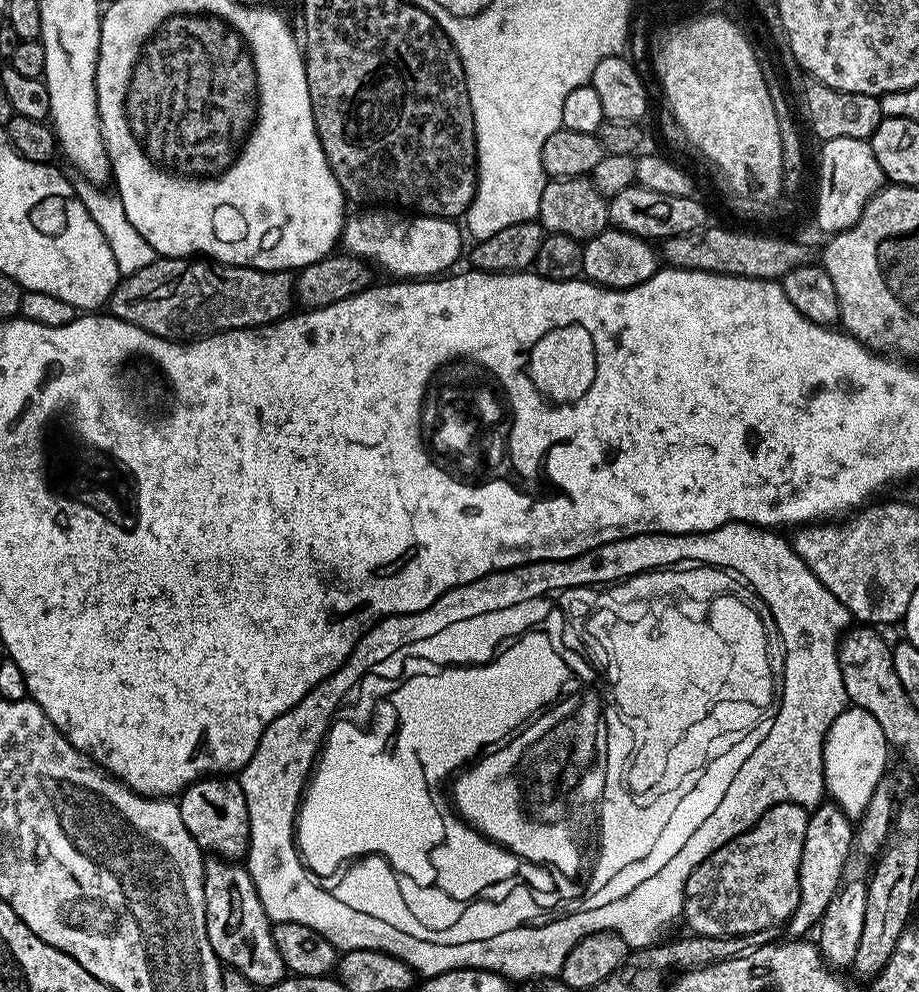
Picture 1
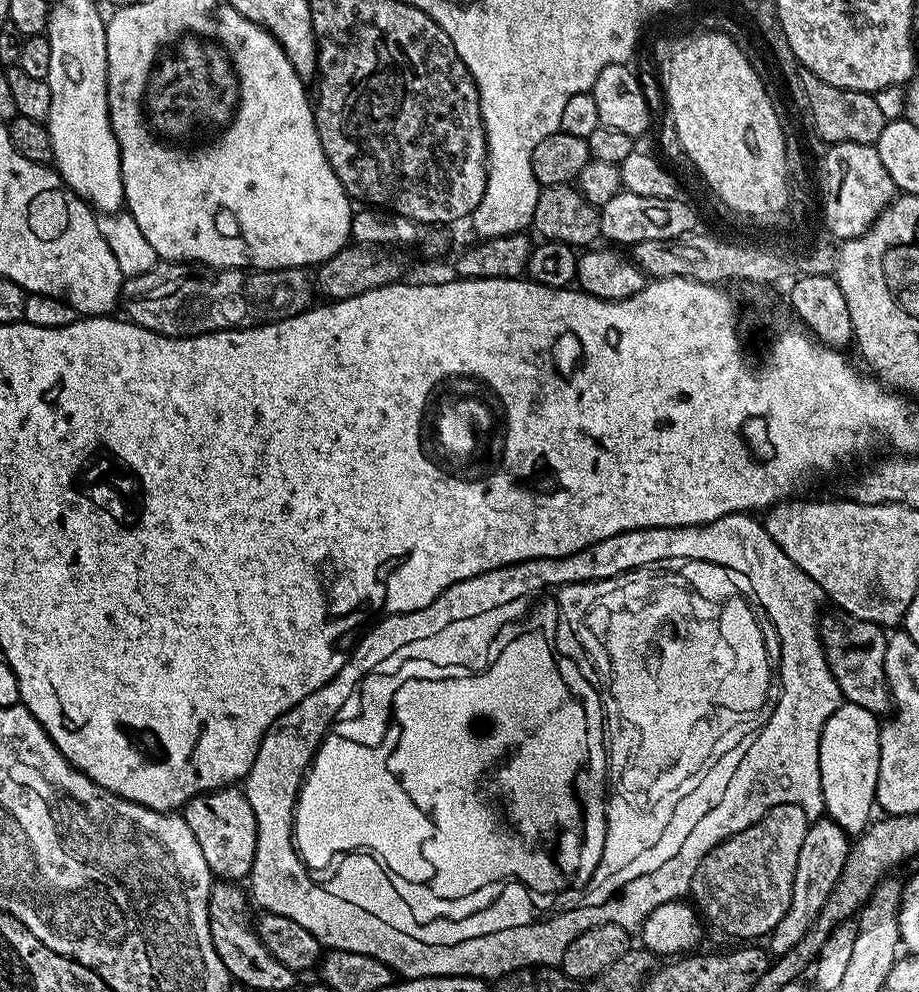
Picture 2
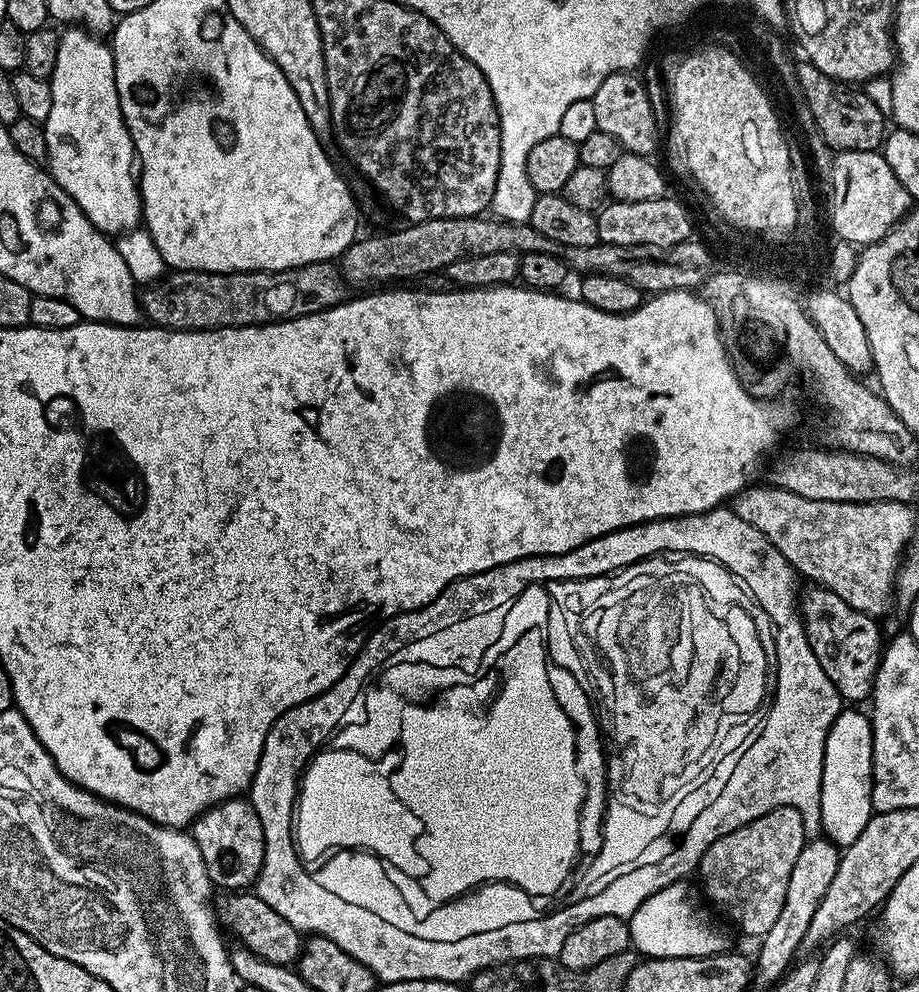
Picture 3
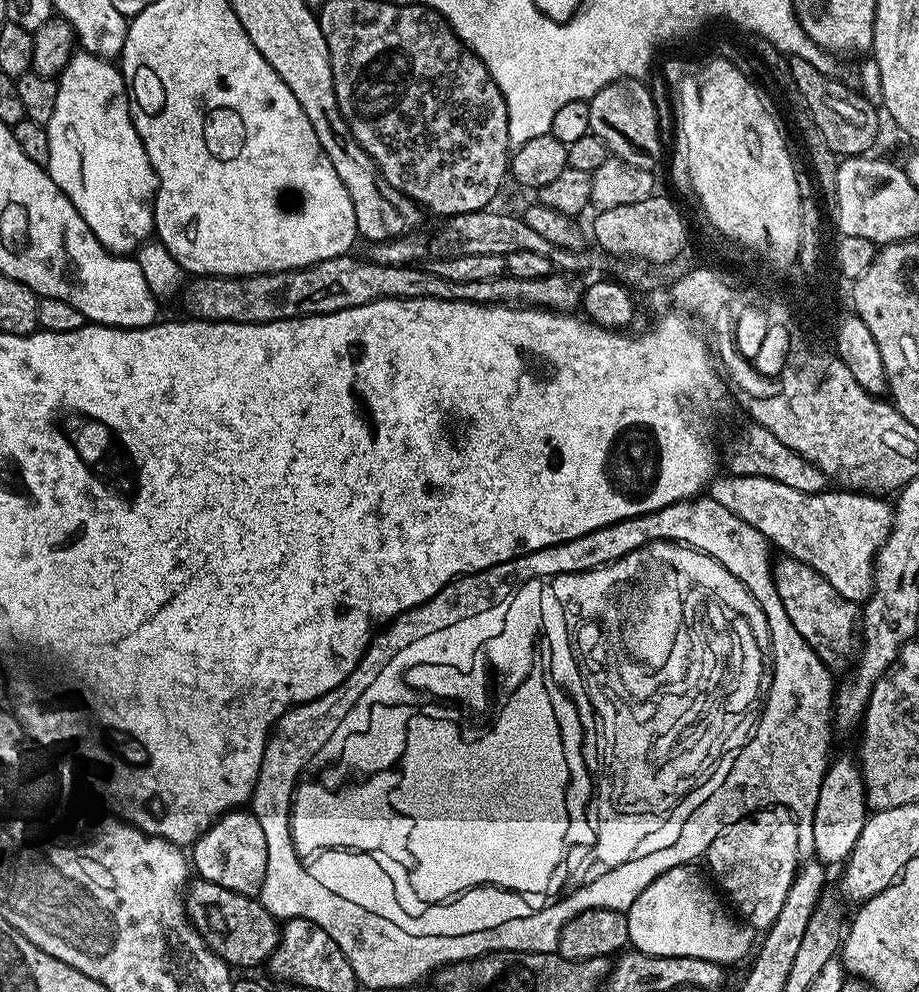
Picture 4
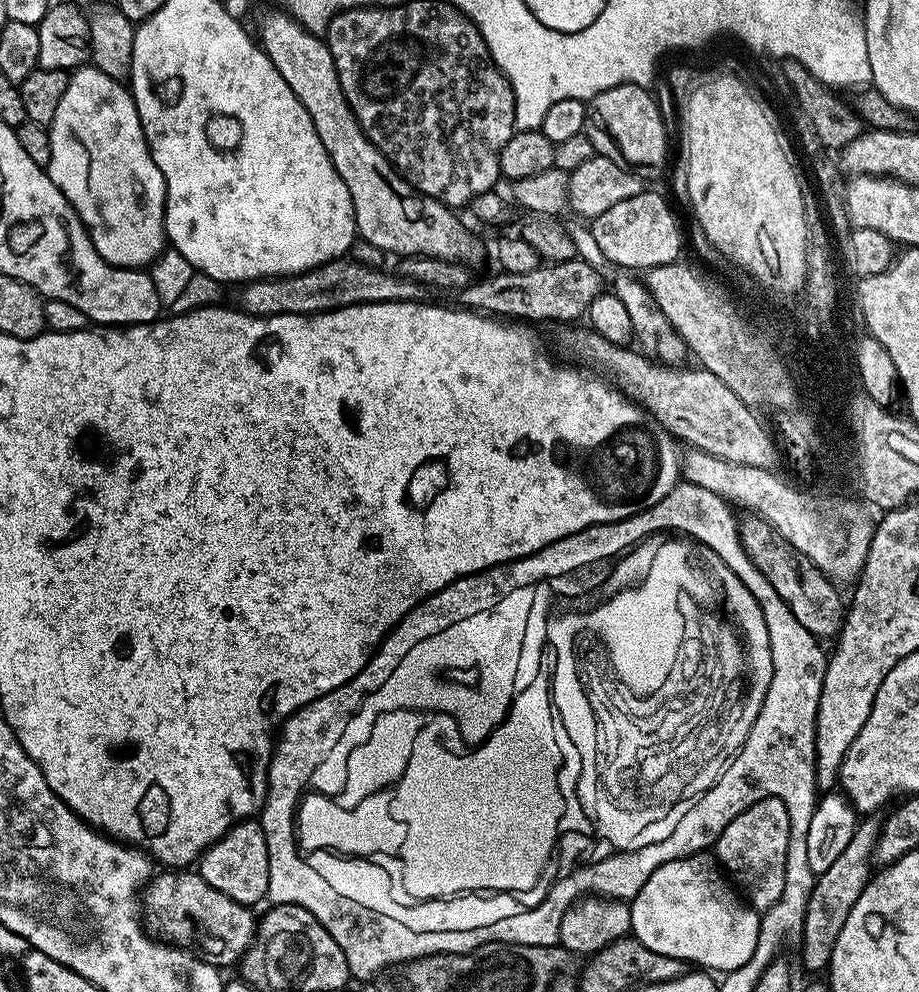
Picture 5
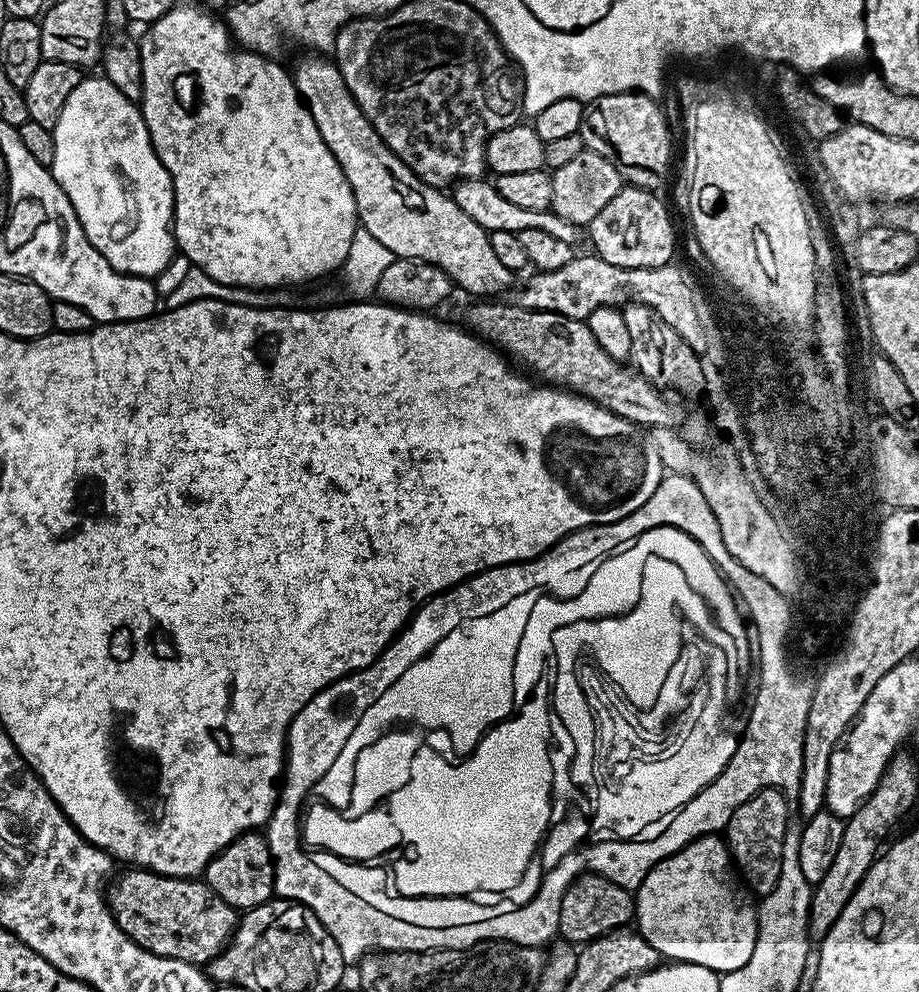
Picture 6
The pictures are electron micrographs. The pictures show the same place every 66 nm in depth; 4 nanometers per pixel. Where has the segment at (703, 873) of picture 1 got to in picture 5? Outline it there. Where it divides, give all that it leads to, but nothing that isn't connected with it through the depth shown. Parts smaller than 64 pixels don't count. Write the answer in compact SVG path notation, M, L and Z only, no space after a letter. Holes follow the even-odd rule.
M771 796L742 810L742 814L738 814L738 818L734 818L716 839L714 855L720 867L739 885L744 899L761 914L782 897L791 829L788 807L777 796Z

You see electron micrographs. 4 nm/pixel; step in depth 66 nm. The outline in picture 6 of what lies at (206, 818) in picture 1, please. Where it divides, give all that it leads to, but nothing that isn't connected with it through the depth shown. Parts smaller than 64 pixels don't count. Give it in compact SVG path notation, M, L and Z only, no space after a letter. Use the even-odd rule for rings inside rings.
M256 830L243 832L211 860L202 876L229 906L237 910L257 908L273 899L276 890L276 861L272 859L267 835Z

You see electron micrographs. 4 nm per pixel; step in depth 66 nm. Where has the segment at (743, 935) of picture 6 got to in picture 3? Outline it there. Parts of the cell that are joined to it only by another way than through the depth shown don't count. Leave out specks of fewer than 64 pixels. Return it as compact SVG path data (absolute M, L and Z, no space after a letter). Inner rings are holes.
M677 882L658 890L638 910L634 910L632 916L627 917L628 929L632 935L631 947L635 949L641 957L651 958L686 958L687 956L713 956L725 951L724 936L712 925L712 920L708 917L708 912L702 905L696 904L696 896L687 888L687 883Z

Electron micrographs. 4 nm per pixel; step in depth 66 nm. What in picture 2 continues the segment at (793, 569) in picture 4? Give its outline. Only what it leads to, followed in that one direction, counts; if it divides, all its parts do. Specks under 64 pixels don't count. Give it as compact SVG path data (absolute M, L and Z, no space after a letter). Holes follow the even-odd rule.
M843 614L835 615L823 617L820 638L824 641L824 657L830 666L830 674L834 674L834 682L838 682L841 697L847 703L862 706L862 710L870 710L873 714L881 714L887 708L889 711L893 703L884 669L888 645L885 629L874 622L855 620Z

